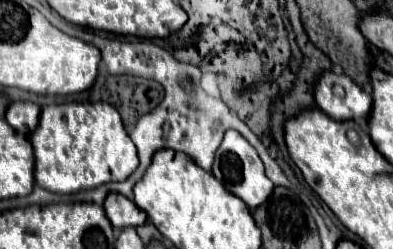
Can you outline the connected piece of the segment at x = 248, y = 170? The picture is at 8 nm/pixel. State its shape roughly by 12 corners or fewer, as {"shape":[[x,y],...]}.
{"shape":[[228,131],[214,175],[250,209],[270,197],[272,181],[258,153]]}

